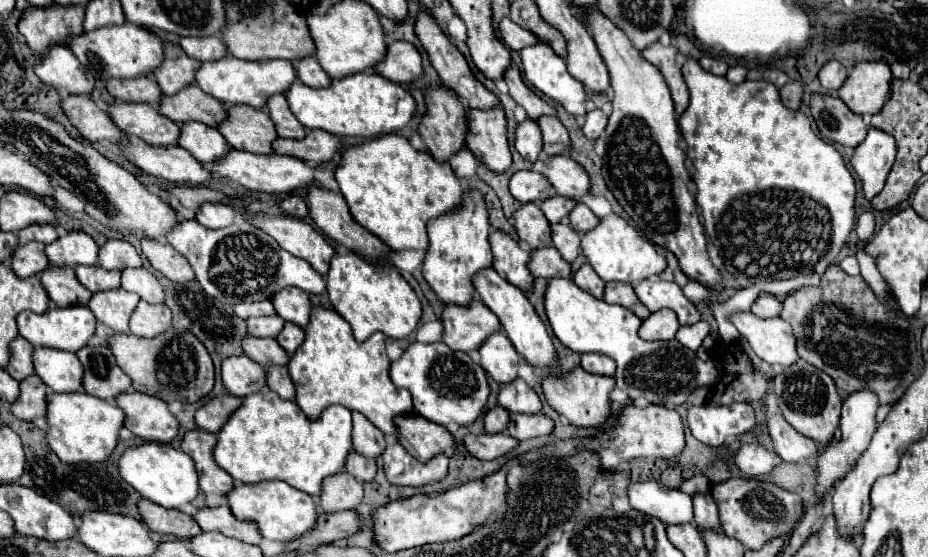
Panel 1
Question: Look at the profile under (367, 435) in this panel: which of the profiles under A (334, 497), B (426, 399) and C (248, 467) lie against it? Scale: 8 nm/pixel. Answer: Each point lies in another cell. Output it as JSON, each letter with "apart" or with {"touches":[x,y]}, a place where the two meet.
{"A":"apart","B":"apart","C":{"touches":[351,431]}}

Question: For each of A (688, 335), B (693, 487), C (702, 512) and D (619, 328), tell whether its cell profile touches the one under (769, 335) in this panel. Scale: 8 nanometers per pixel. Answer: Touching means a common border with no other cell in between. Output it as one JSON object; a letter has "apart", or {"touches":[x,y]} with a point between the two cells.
{"A":"apart","B":"apart","C":"apart","D":"apart"}

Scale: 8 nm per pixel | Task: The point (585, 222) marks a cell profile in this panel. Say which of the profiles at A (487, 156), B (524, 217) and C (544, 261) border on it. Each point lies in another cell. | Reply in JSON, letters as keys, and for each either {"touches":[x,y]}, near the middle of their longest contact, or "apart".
{"A":"apart","B":"apart","C":"apart"}

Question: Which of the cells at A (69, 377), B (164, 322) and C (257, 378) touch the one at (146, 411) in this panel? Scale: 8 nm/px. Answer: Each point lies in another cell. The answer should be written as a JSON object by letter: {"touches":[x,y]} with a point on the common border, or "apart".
{"A":"apart","B":"apart","C":"apart"}

